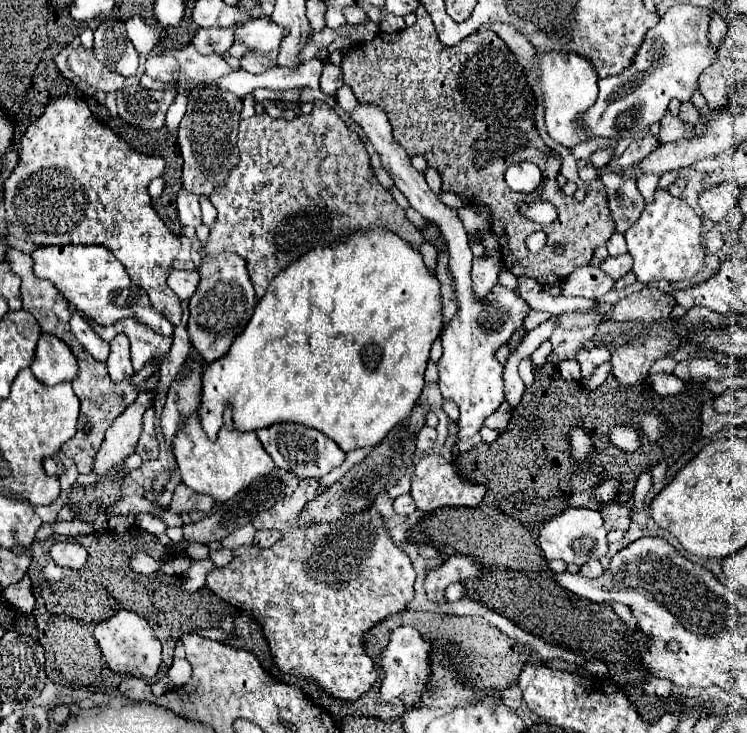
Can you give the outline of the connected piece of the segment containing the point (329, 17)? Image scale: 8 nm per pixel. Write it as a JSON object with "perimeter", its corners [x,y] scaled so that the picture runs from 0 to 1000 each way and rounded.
{"perimeter":[[[439,12],[436,15],[436,31],[442,40],[455,40],[458,34],[463,34],[463,23],[458,20],[455,12]]]}

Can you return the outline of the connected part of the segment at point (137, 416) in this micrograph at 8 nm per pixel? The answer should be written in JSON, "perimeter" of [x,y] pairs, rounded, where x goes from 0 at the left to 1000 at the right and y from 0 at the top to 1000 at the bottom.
{"perimeter":[[[203,533],[187,536],[185,544],[177,553],[171,553],[171,558],[158,572],[153,572],[129,621],[126,645],[142,645],[153,634],[161,634],[174,618],[179,618],[179,610],[190,585],[190,566],[195,555],[206,550],[206,542],[209,539]]]}

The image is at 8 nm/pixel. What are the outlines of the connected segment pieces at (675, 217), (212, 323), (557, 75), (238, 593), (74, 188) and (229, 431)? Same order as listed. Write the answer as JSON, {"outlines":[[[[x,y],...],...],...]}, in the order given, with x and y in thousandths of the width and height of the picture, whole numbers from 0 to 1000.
{"outlines":[[[[878,261],[876,277],[867,277],[854,302],[838,315],[841,345],[849,351],[846,370],[859,386],[910,383],[926,378],[942,362],[942,340],[937,334],[940,302],[924,280],[900,269],[894,261]]],[[[295,345],[289,351],[270,353],[268,370],[268,392],[254,408],[254,435],[252,435],[252,457],[260,476],[270,484],[276,495],[284,495],[300,487],[313,468],[313,462],[332,443],[343,408],[340,394],[329,370],[327,353],[313,345]]],[[[718,70],[718,86],[720,86],[720,111],[731,143],[728,168],[734,184],[755,201],[774,198],[782,190],[782,181],[776,181],[768,173],[768,165],[776,154],[793,146],[795,132],[801,130],[801,116],[798,116],[801,100],[795,86],[790,86],[790,80],[774,72],[752,72],[752,70]]],[[[404,653],[394,675],[380,678],[369,692],[351,697],[337,708],[343,722],[369,722],[378,727],[378,735],[361,749],[340,744],[313,749],[313,763],[303,774],[284,776],[276,787],[276,798],[303,823],[340,839],[359,874],[367,905],[378,918],[418,926],[450,954],[477,956],[506,926],[503,902],[490,891],[490,866],[519,839],[544,831],[554,814],[557,782],[544,752],[525,738],[514,705],[501,689],[493,692],[493,697],[482,697],[450,714],[418,714],[415,719],[402,719],[399,703],[404,700],[404,692],[434,670],[436,664],[428,653]]],[[[110,127],[110,132],[83,130],[72,135],[59,154],[37,171],[24,192],[27,220],[16,231],[5,252],[5,282],[11,318],[43,334],[139,334],[187,389],[209,424],[214,424],[233,446],[241,441],[244,422],[222,381],[230,356],[241,342],[241,326],[220,307],[203,282],[198,250],[220,236],[222,220],[214,211],[190,211],[161,190],[145,171],[147,154],[137,138]]],[[[300,561],[300,583],[292,588],[289,602],[278,599],[273,585],[268,583],[268,572],[262,572],[262,563],[246,572],[246,583],[241,583],[238,596],[233,599],[233,623],[238,629],[244,656],[262,673],[286,678],[292,686],[313,678],[327,664],[367,640],[367,632],[356,621],[343,591],[316,588],[311,583],[311,561]]]]}

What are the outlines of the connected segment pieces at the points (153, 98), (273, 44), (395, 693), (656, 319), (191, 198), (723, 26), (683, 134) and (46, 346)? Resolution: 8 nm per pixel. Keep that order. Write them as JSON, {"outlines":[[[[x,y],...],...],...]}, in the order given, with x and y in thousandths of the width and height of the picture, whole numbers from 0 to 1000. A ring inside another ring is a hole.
{"outlines":[[[[166,121],[155,127],[155,143],[158,143],[158,157],[171,165],[179,173],[195,176],[195,179],[212,179],[220,171],[222,149],[230,143],[233,132],[238,127],[233,121],[220,121],[220,124],[190,124],[179,127],[171,141],[166,141]]],[[[340,26],[332,31],[316,34],[316,53],[329,59],[332,67],[348,75],[372,70],[380,50],[383,50],[380,37],[369,34],[364,26]]],[[[533,855],[525,861],[522,877],[511,899],[511,910],[517,918],[509,940],[514,956],[538,954],[544,967],[554,967],[554,965],[562,965],[573,948],[589,943],[586,937],[578,935],[581,915],[576,910],[576,877],[568,874],[565,866],[552,855]]],[[[859,394],[843,400],[827,411],[817,427],[822,438],[859,438],[859,441],[884,441],[897,435],[902,413],[900,405],[881,394]]],[[[241,258],[238,271],[236,271],[236,280],[238,280],[238,296],[241,296],[241,304],[244,304],[244,307],[265,310],[265,307],[270,304],[268,280],[265,280],[265,266],[257,266],[254,261]]],[[[953,18],[953,31],[950,31],[948,53],[950,53],[950,59],[953,59],[956,67],[961,67],[967,61],[969,48],[972,48],[972,40],[975,40],[975,31],[961,18]]],[[[897,151],[889,154],[886,162],[886,181],[889,181],[889,195],[902,194],[912,190],[934,187],[937,179],[929,176],[929,171],[916,168],[908,157],[900,157]]],[[[56,454],[40,503],[59,525],[75,525],[80,520],[96,520],[102,514],[104,492],[83,462]]]]}

